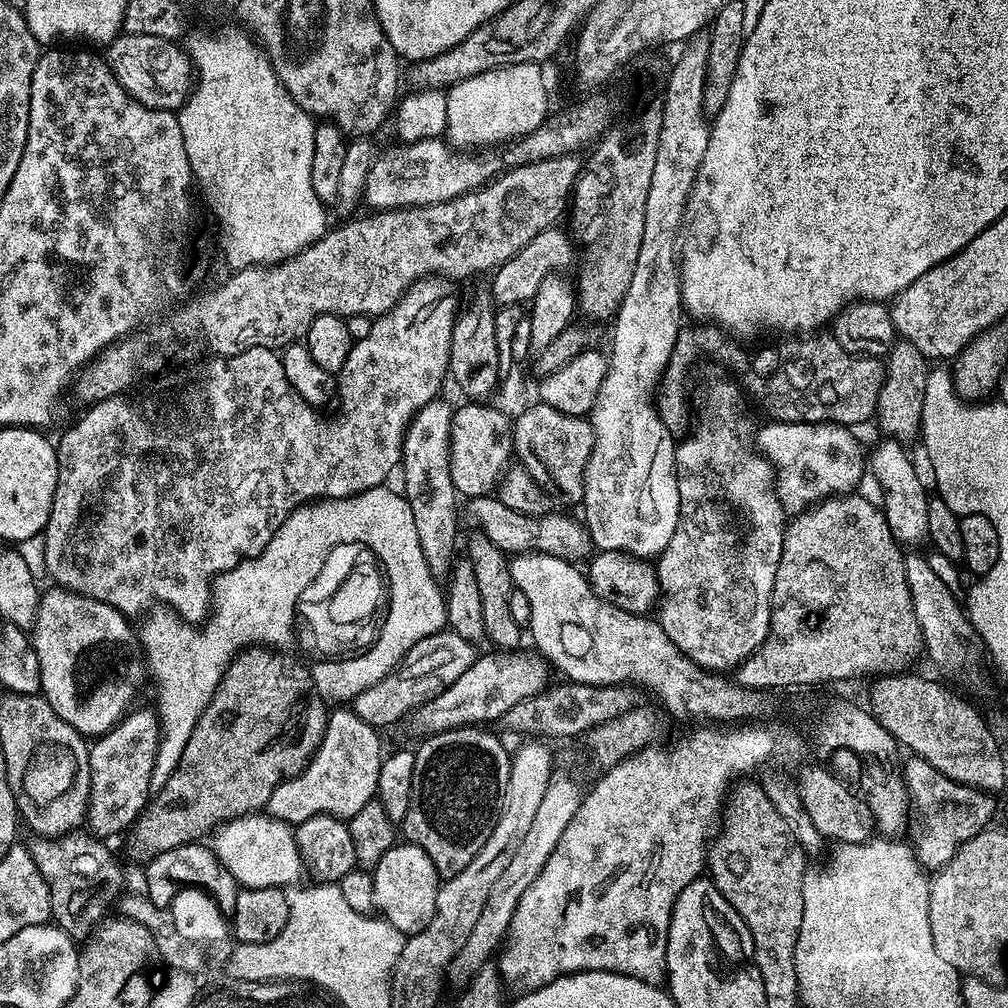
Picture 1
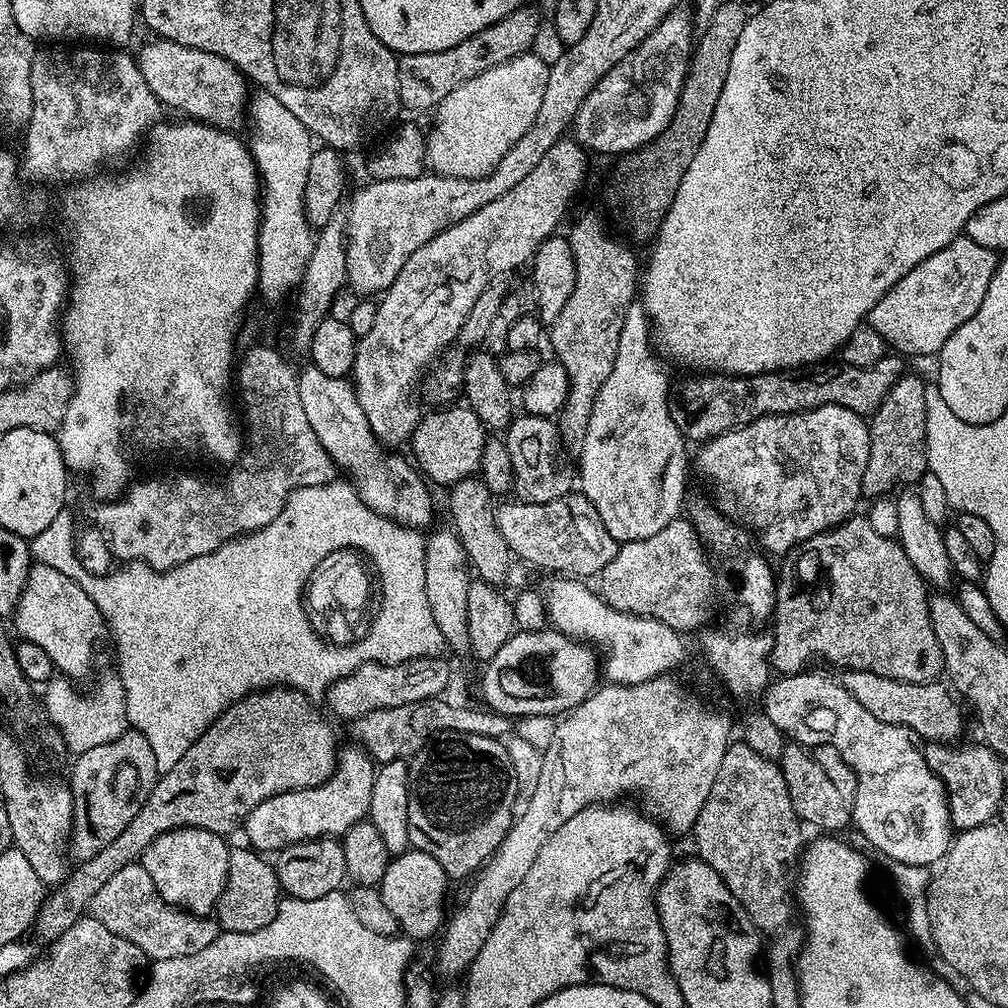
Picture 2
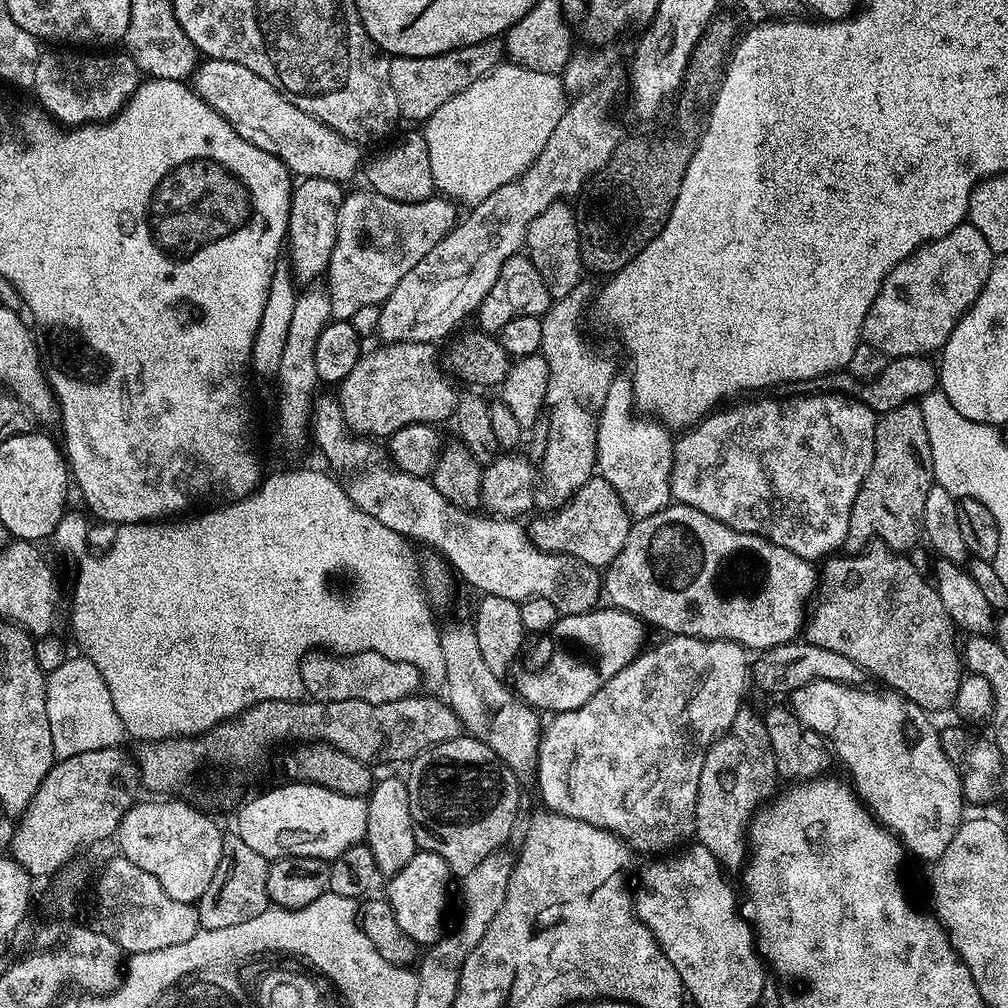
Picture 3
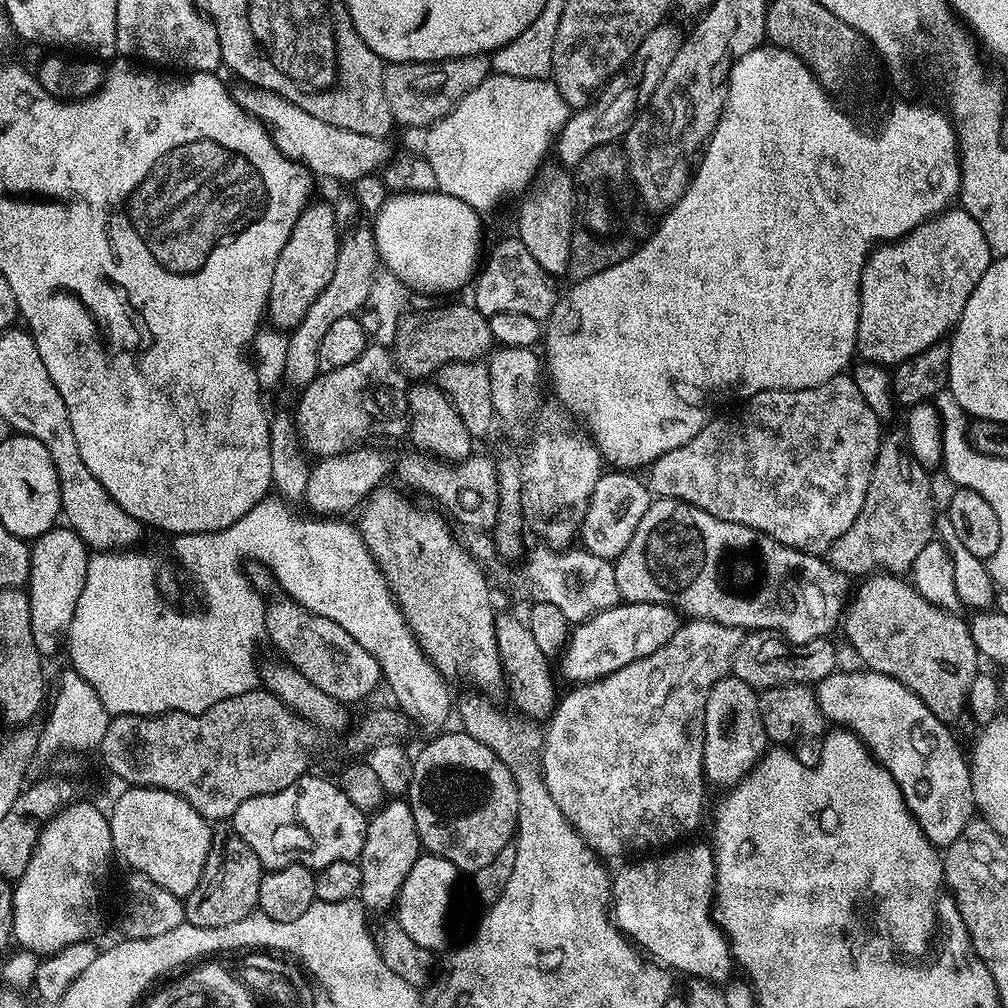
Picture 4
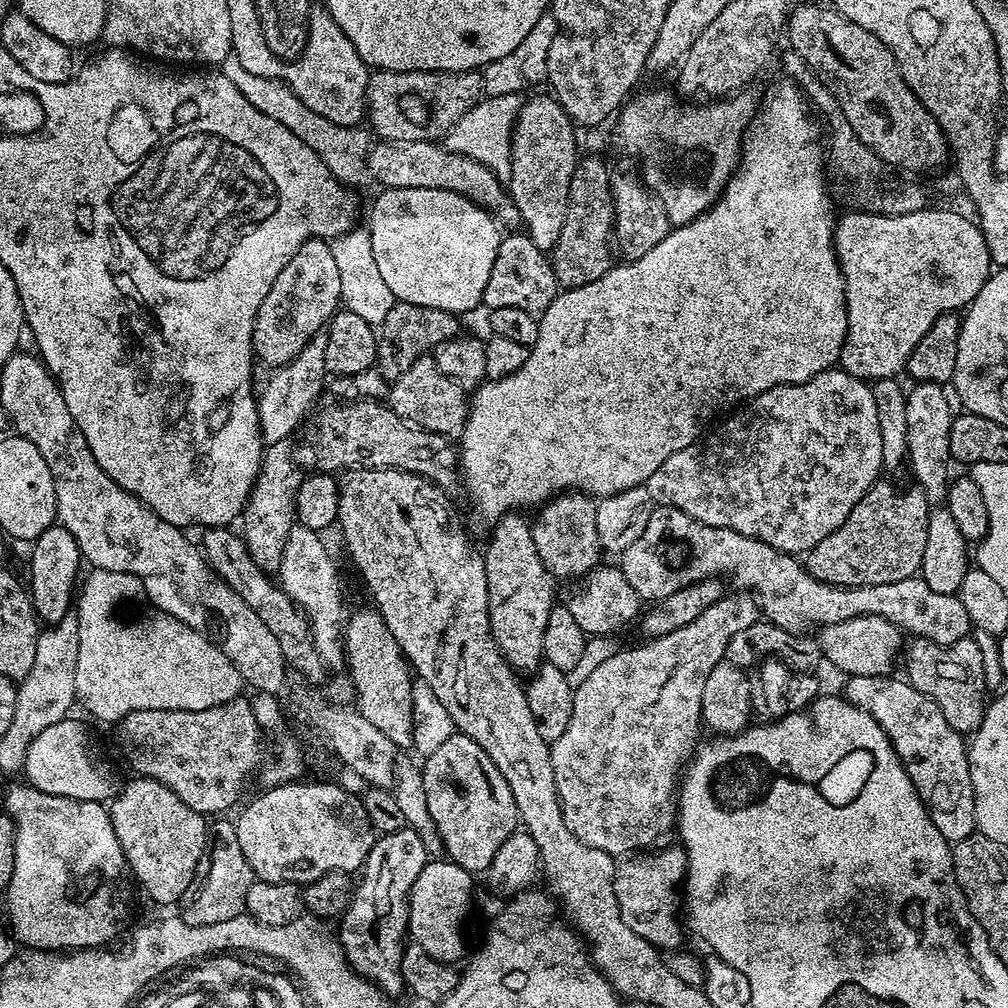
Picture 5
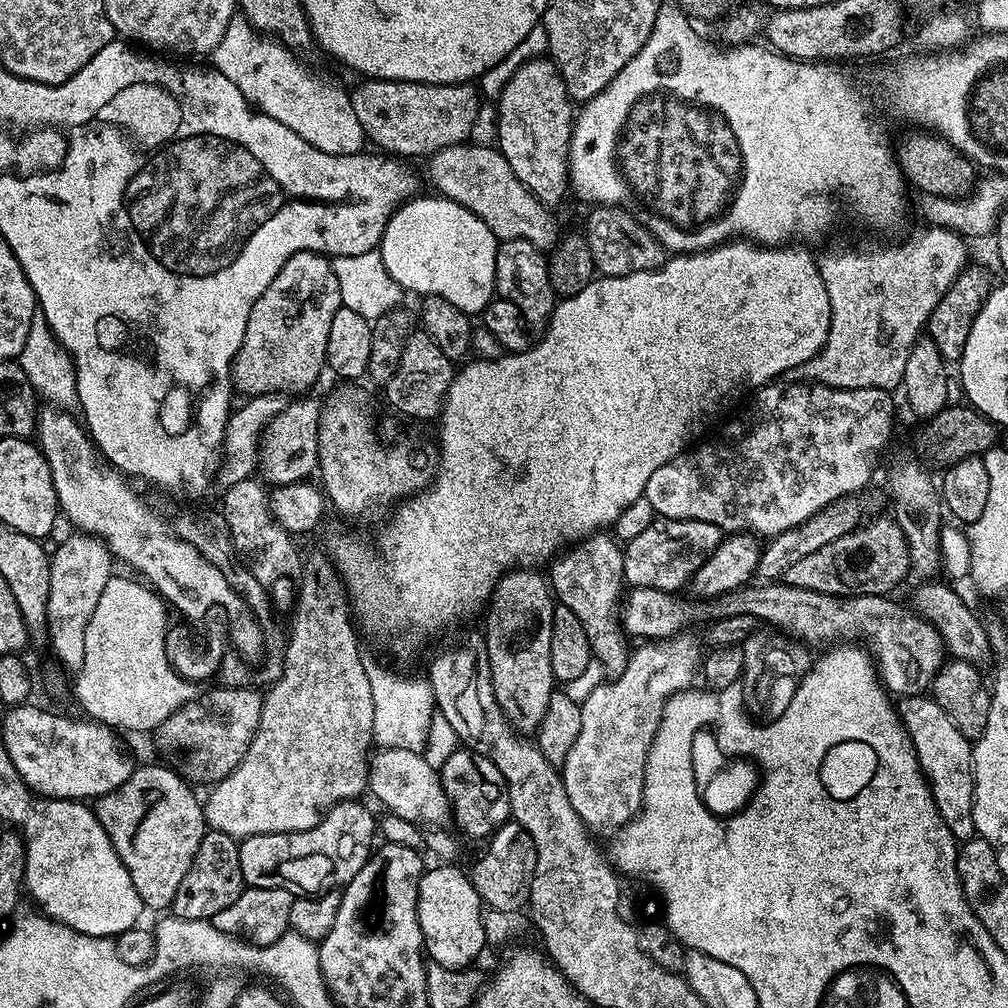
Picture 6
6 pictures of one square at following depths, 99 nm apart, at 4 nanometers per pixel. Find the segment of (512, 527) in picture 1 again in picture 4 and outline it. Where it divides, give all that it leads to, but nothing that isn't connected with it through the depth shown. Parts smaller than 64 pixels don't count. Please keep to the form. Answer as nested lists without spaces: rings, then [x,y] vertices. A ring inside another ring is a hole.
[[[608,470],[598,478],[578,529],[579,543],[590,554],[615,561],[626,550],[630,538],[634,538],[634,530],[638,530],[638,522],[642,522],[642,514],[646,514],[650,503],[648,486],[634,476],[637,475],[628,470]]]

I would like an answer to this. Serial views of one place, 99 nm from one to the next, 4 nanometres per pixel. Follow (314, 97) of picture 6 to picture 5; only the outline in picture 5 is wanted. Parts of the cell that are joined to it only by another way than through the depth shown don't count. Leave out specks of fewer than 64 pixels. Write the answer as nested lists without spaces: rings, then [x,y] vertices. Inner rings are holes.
[[[235,58],[225,60],[222,64],[222,71],[230,78],[230,82],[234,82],[234,86],[238,86],[238,90],[242,90],[242,94],[250,103],[258,110],[262,110],[262,114],[282,122],[282,126],[286,126],[294,135],[302,138],[302,142],[306,142],[306,146],[310,146],[310,150],[314,150],[314,154],[318,154],[318,158],[322,158],[324,165],[334,173],[341,184],[353,186],[352,184],[358,183],[363,176],[366,176],[370,151],[370,139],[368,140],[370,132],[367,127],[343,128],[340,124],[335,124],[314,114],[314,110],[307,108],[296,97],[294,90],[290,90],[282,81],[250,74],[250,70],[246,70],[246,66],[242,66],[242,62]]]

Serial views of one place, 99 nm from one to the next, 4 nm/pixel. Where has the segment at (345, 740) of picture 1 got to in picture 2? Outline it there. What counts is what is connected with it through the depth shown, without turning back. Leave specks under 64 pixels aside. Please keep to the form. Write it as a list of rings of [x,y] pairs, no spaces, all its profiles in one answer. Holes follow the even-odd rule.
[[[359,746],[341,747],[336,758],[334,774],[322,786],[283,792],[266,798],[246,817],[242,832],[248,835],[247,843],[261,853],[279,853],[281,848],[303,840],[318,840],[321,836],[343,837],[350,826],[365,819],[370,806],[370,790],[374,790],[377,765]]]

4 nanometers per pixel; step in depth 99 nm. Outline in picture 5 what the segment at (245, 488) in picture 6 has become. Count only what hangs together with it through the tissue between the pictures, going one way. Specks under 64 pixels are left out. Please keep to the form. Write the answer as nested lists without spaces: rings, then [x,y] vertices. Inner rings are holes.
[[[287,439],[265,447],[256,481],[242,513],[242,521],[244,520],[242,535],[250,558],[254,558],[256,565],[269,574],[279,573],[282,554],[286,550],[287,539],[290,538],[290,530],[296,516],[296,492],[299,490],[302,472],[292,443],[291,439]]]

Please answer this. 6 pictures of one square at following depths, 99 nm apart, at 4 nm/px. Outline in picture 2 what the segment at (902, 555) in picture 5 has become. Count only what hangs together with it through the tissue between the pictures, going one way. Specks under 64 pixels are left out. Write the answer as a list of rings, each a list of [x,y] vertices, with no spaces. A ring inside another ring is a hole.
[[[911,374],[900,376],[886,398],[882,398],[882,406],[878,406],[878,410],[872,413],[868,429],[870,454],[863,461],[861,490],[868,496],[884,496],[887,492],[895,493],[897,490],[919,485],[920,479],[928,471],[926,381]]]

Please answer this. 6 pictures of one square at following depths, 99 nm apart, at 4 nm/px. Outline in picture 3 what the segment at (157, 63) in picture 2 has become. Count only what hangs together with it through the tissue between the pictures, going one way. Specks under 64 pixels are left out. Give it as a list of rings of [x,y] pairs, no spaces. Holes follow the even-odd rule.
[[[205,59],[190,77],[191,87],[210,105],[215,112],[222,114],[226,122],[246,142],[266,150],[266,154],[276,156],[293,177],[330,178],[347,182],[361,167],[361,145],[354,140],[347,140],[318,118],[298,110],[266,78],[238,66],[238,62]]]

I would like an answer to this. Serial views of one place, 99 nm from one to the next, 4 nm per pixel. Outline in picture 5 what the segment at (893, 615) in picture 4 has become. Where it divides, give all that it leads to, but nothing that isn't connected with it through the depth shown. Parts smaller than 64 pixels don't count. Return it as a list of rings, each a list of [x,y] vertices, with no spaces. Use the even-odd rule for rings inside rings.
[[[923,638],[913,639],[913,644],[906,648],[906,655],[902,660],[902,668],[906,673],[909,684],[913,684],[926,698],[930,698],[942,710],[942,718],[950,722],[950,726],[961,734],[971,734],[982,722],[986,707],[986,695],[984,696],[984,652],[974,642],[975,639],[959,640],[953,644],[936,644],[933,640]]]

